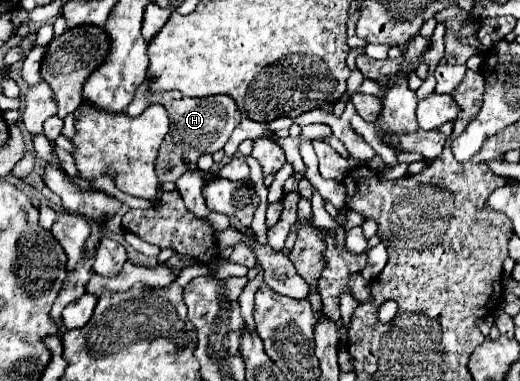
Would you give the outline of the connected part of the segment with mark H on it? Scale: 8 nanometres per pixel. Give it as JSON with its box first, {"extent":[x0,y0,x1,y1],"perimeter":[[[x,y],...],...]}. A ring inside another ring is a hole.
{"extent":[126,80,242,182],"perimeter":[[[144,80],[136,88],[134,100],[126,108],[126,114],[140,114],[154,102],[162,104],[170,118],[170,132],[164,138],[164,144],[160,146],[158,158],[156,158],[156,174],[158,174],[160,182],[168,182],[168,180],[176,182],[184,172],[196,170],[196,160],[202,154],[214,154],[216,150],[220,150],[228,142],[236,124],[240,124],[240,120],[242,120],[242,114],[240,114],[236,102],[226,94],[208,96],[208,98],[188,98],[176,90],[154,92],[154,90],[150,90],[148,80]]]}

